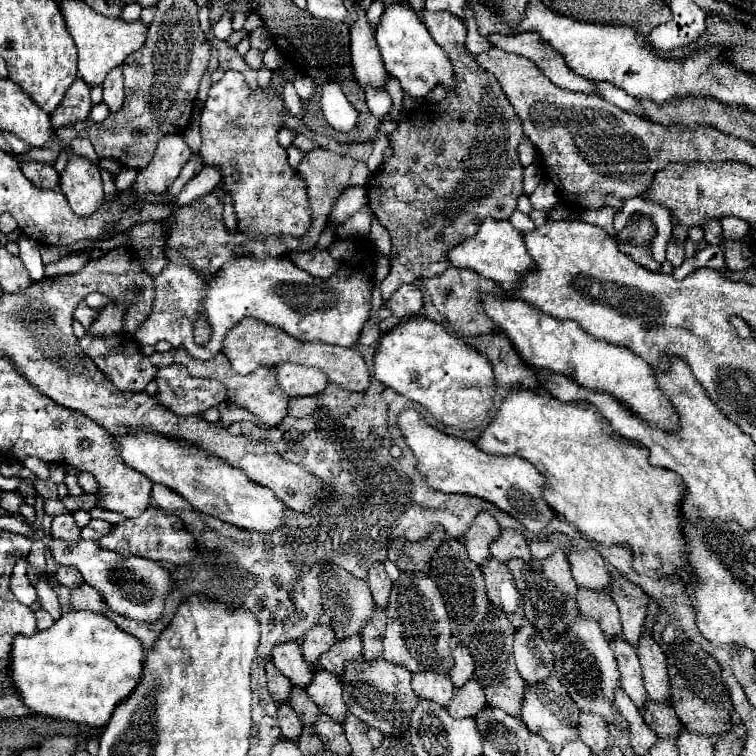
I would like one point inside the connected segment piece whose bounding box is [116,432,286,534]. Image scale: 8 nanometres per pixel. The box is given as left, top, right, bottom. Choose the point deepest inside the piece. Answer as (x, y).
(211, 487)

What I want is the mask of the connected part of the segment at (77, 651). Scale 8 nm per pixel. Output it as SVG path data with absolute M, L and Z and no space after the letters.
M72 610L44 632L14 638L10 678L22 702L36 714L104 728L114 708L142 680L144 660L146 650L136 636L120 630L104 614Z

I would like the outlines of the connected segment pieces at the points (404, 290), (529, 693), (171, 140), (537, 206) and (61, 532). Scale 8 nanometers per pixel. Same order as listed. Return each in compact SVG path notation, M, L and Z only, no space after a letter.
M404 284L398 292L394 292L394 296L388 300L388 308L392 310L392 314L396 314L400 320L404 318L412 318L412 316L422 316L422 292L418 290L418 286L408 286Z
M546 680L544 686L526 688L522 720L530 732L542 736L554 748L562 748L568 740L578 738L578 708L572 704L572 698L564 692L564 688L560 688L560 684L552 684L550 680Z
M181 134L163 136L154 154L154 160L148 168L140 170L132 190L138 192L166 192L172 182L178 178L182 166L190 160L192 152Z
M540 182L536 192L530 194L530 202L534 206L534 210L550 210L554 208L554 204L558 202L558 192L556 192L556 186L552 182Z
M60 514L54 518L52 522L52 528L50 532L56 536L56 538L62 538L62 540L70 540L70 542L78 542L82 536L80 536L80 528L76 526L72 514Z

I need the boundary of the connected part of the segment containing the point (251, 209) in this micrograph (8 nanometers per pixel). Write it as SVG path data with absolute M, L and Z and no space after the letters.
M226 70L224 76L210 88L202 106L200 156L206 166L214 166L222 174L222 188L232 196L234 214L238 220L238 232L248 238L268 236L292 236L302 238L312 224L312 210L308 204L308 192L304 180L286 160L286 150L278 144L278 132L284 124L284 100L282 92L272 88L252 90L244 76L234 70Z

